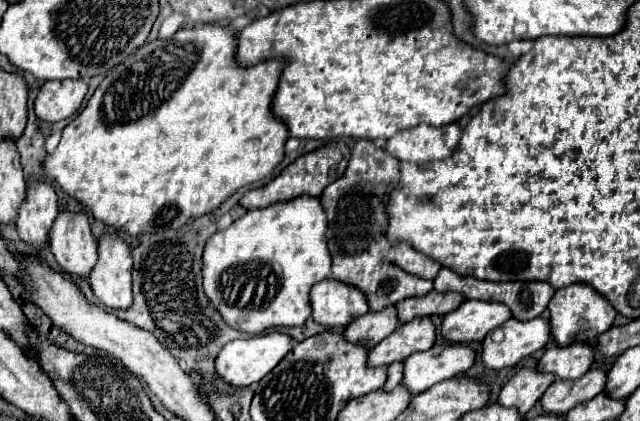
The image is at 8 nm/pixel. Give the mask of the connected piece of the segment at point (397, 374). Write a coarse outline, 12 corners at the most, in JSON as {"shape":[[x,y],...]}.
{"shape":[[403,363],[387,367],[383,391],[389,393],[401,381]]}

